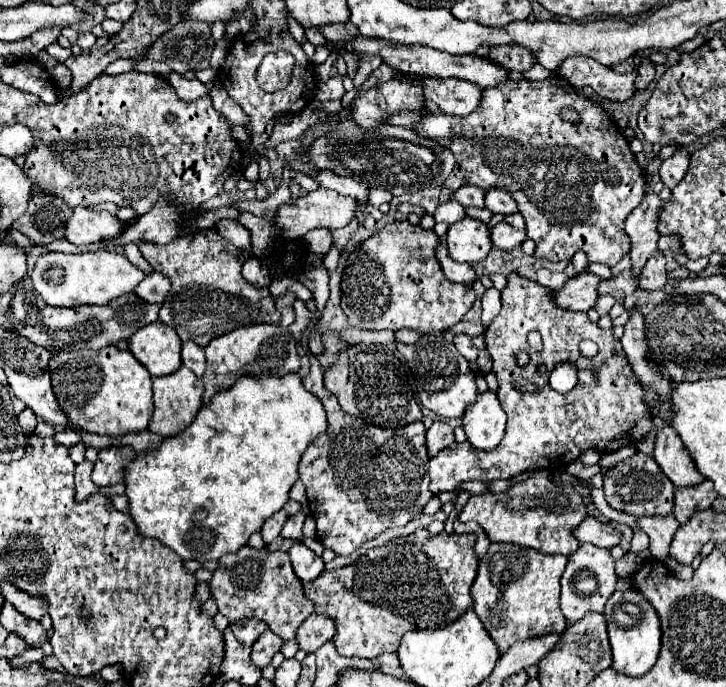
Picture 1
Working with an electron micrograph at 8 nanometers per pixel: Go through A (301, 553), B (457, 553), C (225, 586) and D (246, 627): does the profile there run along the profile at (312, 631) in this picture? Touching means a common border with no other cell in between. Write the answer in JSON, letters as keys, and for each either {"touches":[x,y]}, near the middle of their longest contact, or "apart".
{"A":"apart","B":{"touches":[331,618]},"C":{"touches":[301,624]},"D":"apart"}

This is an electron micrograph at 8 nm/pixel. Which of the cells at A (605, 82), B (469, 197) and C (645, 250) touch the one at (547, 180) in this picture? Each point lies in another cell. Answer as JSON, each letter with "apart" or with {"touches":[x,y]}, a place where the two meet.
{"A":{"touches":[567,80]},"B":{"touches":[472,185]},"C":{"touches":[627,217]}}

